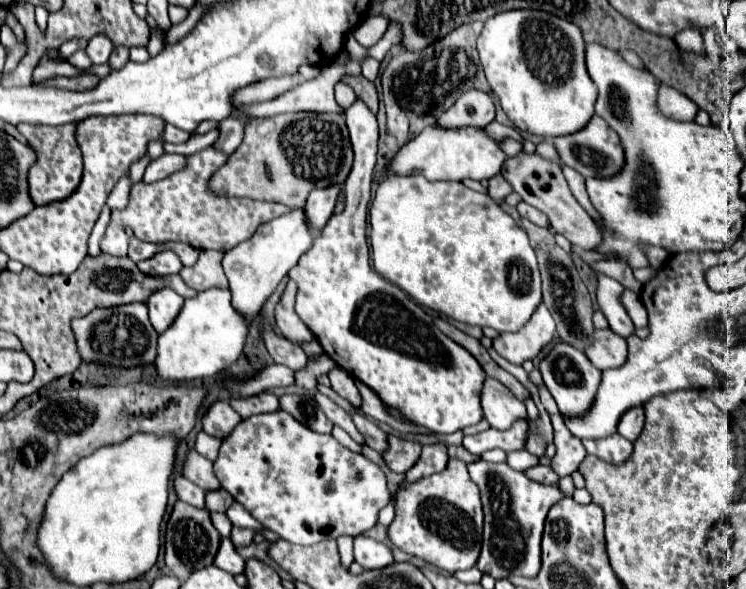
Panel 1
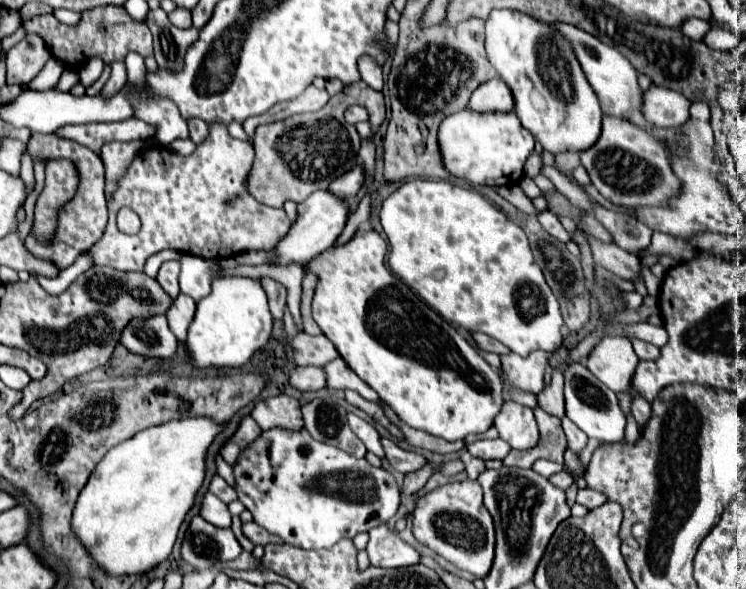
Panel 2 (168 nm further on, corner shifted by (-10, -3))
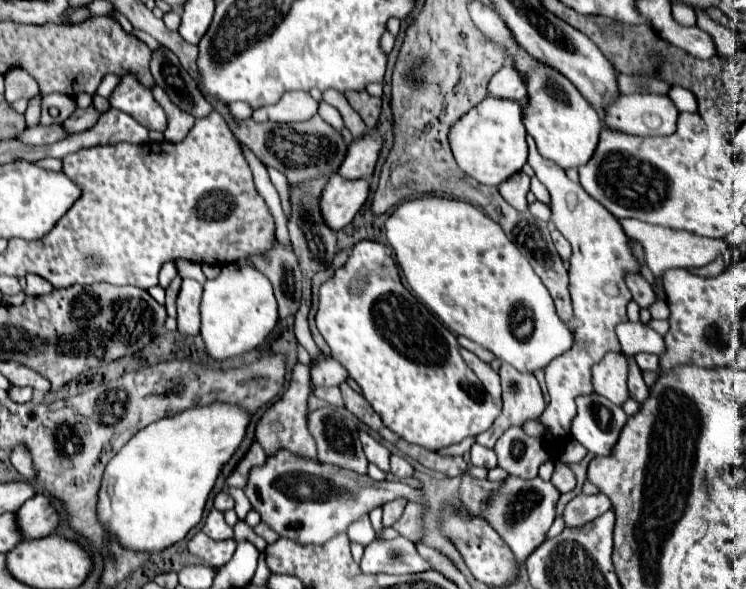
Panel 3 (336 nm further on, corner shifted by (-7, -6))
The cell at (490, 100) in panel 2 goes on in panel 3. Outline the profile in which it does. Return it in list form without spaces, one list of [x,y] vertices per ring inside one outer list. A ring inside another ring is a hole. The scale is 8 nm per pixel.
[[[506,62],[506,66],[500,72],[496,72],[492,76],[492,80],[488,82],[488,96],[522,102],[524,94],[526,94],[526,90],[524,90],[522,78],[510,62]]]

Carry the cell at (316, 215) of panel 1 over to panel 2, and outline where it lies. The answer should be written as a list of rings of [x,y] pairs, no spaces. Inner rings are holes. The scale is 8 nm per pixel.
[[[355,165],[351,171],[343,173],[339,179],[331,181],[331,187],[329,191],[333,191],[335,195],[343,197],[343,199],[351,199],[353,195],[359,193],[359,189],[363,187],[365,183],[365,171],[363,171],[363,165]]]

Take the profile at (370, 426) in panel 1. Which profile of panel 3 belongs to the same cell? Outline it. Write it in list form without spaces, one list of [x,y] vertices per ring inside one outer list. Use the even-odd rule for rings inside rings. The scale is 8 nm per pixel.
[[[392,454],[392,456],[390,456],[390,472],[392,472],[396,478],[408,478],[408,476],[414,474],[414,468],[412,468],[412,464],[410,464],[404,456]]]

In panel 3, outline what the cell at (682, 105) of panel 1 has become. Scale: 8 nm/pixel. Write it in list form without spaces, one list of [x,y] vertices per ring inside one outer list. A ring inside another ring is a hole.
[[[630,94],[608,106],[604,124],[636,136],[670,136],[676,120],[678,108],[668,94]]]

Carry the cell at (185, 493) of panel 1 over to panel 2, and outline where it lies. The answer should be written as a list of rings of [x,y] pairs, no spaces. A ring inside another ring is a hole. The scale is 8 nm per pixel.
[[[211,493],[203,497],[201,517],[215,527],[231,527],[231,513],[227,511],[227,505]]]

